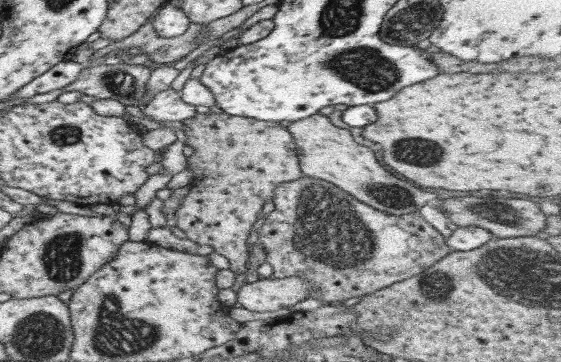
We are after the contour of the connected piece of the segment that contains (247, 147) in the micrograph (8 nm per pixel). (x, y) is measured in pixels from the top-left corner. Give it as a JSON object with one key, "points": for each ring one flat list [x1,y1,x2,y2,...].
{"points":[[195,113,182,123,181,131,186,136,183,144,193,148,193,153,187,157,185,168,192,172,193,177,187,185,187,194,183,196,179,208,173,212,176,226,189,240,213,247,213,251,228,260,228,269,231,272,243,275,247,272,245,269,248,255,247,236,249,228,257,218,257,213,266,200,274,198,273,189,279,183,294,181,301,176,295,141,291,133,276,122,232,117,227,113]]}

